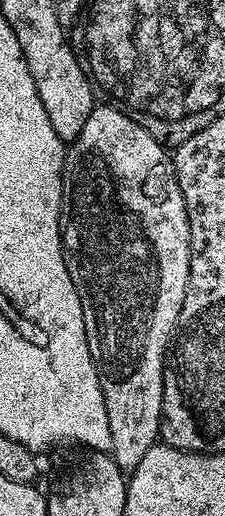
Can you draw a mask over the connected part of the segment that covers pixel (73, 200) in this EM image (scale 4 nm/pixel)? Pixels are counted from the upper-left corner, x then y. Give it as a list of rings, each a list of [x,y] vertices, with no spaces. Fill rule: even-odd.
[[[95,104],[88,115],[80,135],[69,142],[66,158],[62,160],[62,250],[68,275],[80,295],[80,307],[84,311],[84,331],[88,339],[88,351],[100,379],[100,391],[104,395],[104,407],[108,411],[108,431],[112,431],[110,453],[119,470],[132,471],[144,459],[152,446],[159,444],[162,428],[162,372],[166,366],[168,350],[172,344],[174,329],[178,326],[184,295],[190,278],[190,224],[186,214],[186,200],[180,191],[180,183],[174,174],[174,163],[167,146],[161,145],[144,127],[140,127],[128,115],[111,105]]]

